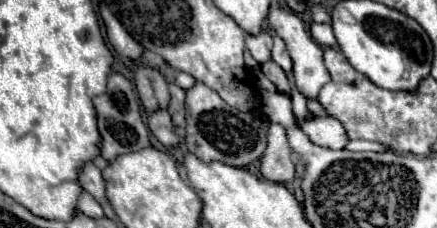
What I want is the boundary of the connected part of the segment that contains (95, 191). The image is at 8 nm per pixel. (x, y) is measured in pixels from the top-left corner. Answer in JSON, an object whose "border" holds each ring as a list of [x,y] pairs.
{"border":[[[87,163],[81,171],[81,187],[85,191],[89,191],[97,203],[107,203],[107,195],[105,195],[105,179],[101,175],[101,171],[93,165],[93,163]]]}

